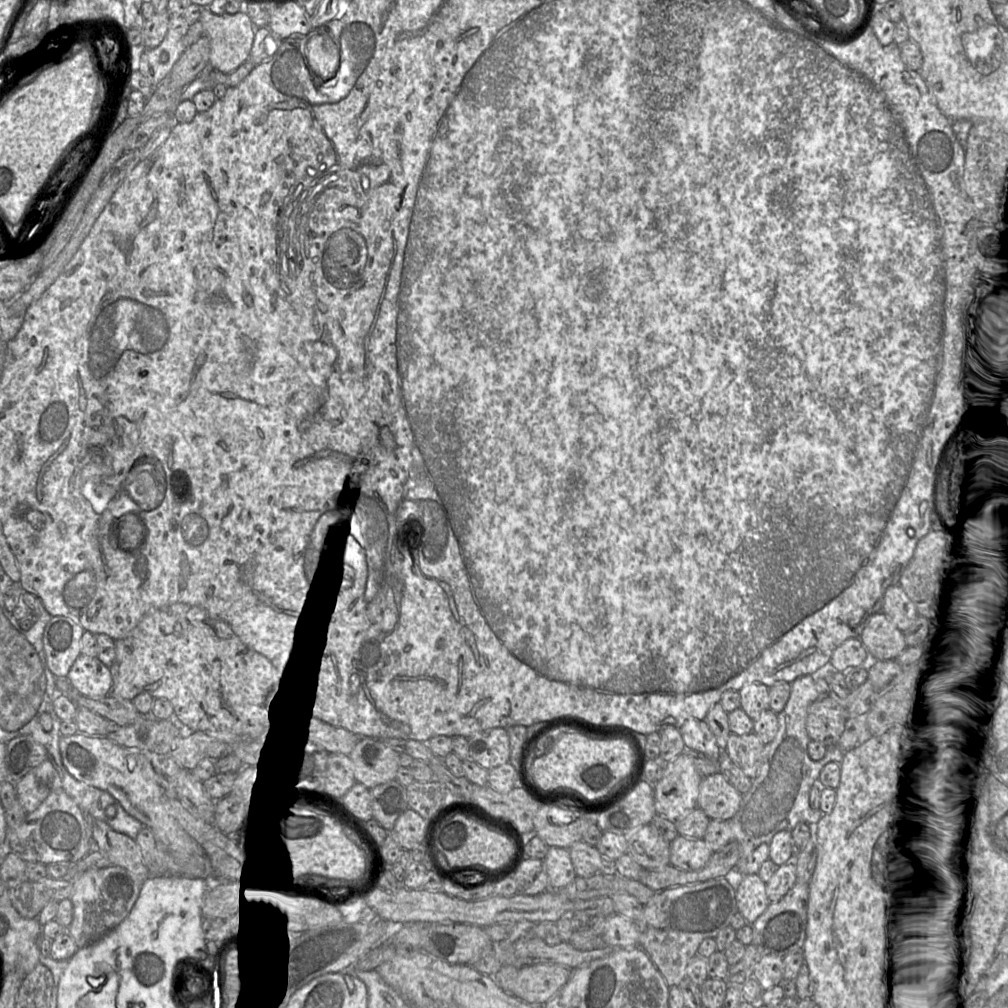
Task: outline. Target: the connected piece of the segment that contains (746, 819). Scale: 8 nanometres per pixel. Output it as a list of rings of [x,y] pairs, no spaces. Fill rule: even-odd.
[[[829,663],[812,674],[801,676],[791,682],[791,692],[784,709],[777,714],[778,731],[775,738],[765,744],[761,754],[761,765],[757,775],[752,779],[749,790],[742,794],[738,812],[729,820],[734,840],[740,846],[741,857],[748,859],[753,851],[761,844],[769,844],[780,831],[792,830],[797,824],[808,822],[817,824],[824,815],[811,806],[809,794],[813,784],[819,781],[822,768],[829,762],[841,763],[846,751],[838,745],[827,747],[825,756],[818,761],[810,758],[807,752],[810,738],[806,730],[807,709],[811,703],[821,696],[828,695],[827,674],[835,670]]]

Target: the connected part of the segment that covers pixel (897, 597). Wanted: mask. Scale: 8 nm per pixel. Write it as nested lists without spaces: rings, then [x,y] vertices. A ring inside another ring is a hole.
[[[899,584],[891,585],[885,591],[882,612],[902,631],[919,617],[914,603]]]

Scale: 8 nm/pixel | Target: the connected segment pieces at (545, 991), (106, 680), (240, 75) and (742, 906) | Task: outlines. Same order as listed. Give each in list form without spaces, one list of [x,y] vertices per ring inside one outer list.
[[[536,963],[518,969],[510,994],[531,1004],[544,1005],[568,982],[573,970],[557,964]]]
[[[81,654],[72,665],[67,678],[76,692],[83,697],[100,699],[110,695],[110,668],[97,658]]]
[[[247,60],[230,74],[208,68],[181,91],[180,101],[192,100],[197,93],[204,90],[222,90],[223,88],[235,87],[248,76],[255,66],[257,65]]]
[[[739,875],[736,882],[738,912],[752,924],[770,903],[766,893],[766,882],[759,875]]]

